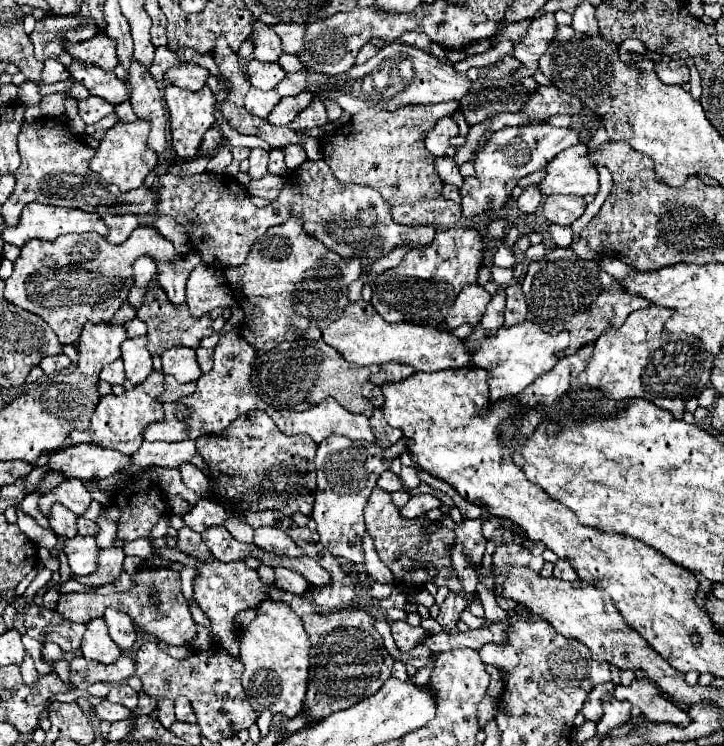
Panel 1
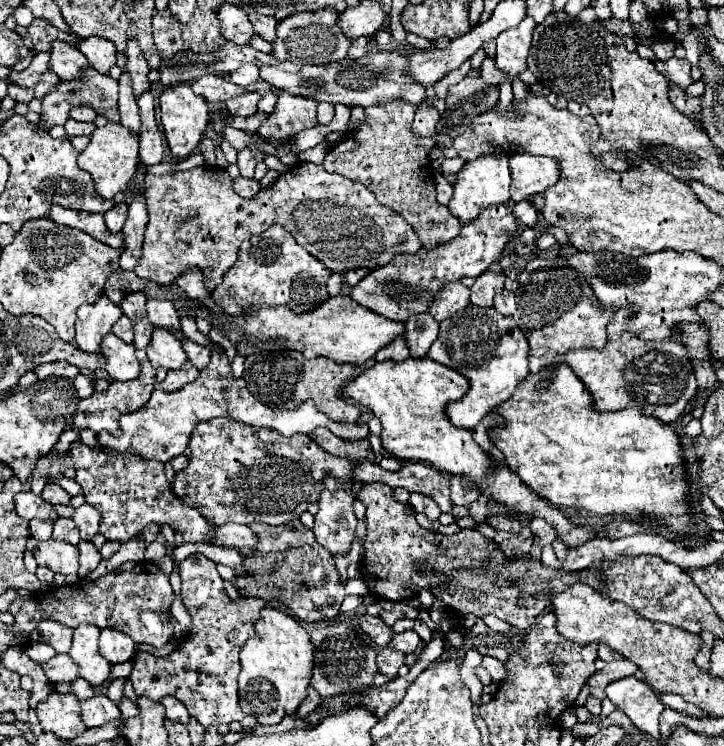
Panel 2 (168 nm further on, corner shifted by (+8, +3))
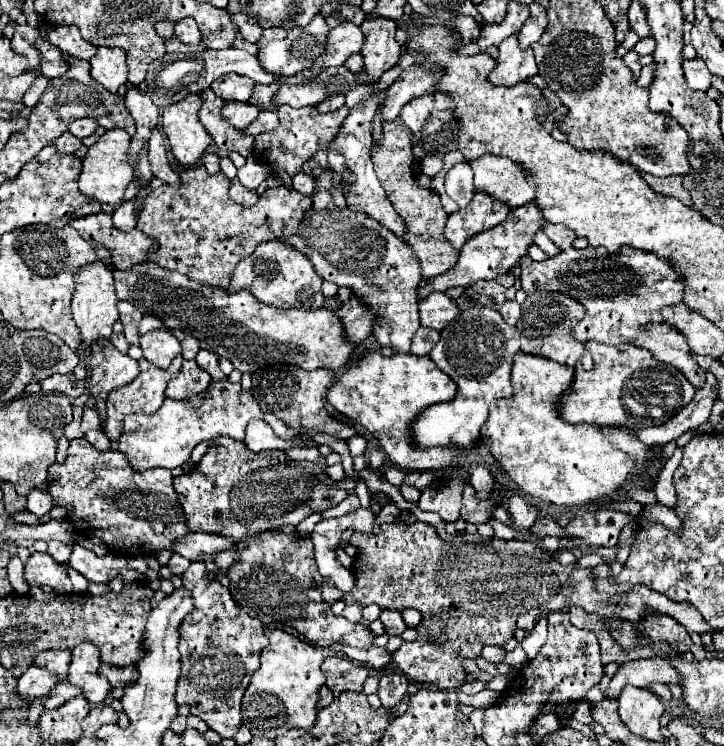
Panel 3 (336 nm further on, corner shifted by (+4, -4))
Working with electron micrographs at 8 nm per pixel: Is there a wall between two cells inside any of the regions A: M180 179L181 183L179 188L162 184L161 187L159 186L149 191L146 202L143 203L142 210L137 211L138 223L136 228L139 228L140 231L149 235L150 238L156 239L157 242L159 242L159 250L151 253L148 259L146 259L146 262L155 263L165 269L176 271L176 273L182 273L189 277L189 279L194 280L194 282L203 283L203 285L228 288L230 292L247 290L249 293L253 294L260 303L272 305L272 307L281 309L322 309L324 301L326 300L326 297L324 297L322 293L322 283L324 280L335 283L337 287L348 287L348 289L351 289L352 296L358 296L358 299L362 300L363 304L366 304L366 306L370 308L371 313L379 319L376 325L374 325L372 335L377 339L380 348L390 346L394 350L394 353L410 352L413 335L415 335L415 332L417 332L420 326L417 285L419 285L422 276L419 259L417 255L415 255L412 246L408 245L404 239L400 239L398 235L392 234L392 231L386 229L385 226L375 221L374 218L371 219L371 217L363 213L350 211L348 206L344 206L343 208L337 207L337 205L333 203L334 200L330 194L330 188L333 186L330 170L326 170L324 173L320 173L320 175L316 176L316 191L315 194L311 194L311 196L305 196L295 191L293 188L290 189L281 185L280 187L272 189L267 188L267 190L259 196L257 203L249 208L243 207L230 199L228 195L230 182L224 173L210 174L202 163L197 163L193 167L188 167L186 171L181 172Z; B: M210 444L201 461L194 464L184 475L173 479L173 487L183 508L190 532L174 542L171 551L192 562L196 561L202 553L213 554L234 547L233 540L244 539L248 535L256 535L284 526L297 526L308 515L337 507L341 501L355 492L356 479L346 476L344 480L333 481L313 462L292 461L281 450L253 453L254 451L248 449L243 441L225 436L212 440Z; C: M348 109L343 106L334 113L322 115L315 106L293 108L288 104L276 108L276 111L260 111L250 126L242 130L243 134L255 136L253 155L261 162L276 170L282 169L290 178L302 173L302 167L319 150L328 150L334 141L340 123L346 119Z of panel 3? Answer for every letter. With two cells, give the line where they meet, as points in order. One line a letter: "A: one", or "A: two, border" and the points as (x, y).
A: two, border (323, 280), (301, 252), (275, 239), (262, 242), (234, 267), (228, 287)
B: two, border (190, 532), (218, 533), (233, 539)
C: two, border (276, 111), (278, 125), (255, 136)

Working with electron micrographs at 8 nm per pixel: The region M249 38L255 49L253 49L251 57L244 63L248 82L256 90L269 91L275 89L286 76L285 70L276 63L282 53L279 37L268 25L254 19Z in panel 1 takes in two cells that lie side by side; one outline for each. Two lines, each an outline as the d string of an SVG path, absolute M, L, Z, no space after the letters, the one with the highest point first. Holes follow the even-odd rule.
M257 19L252 20L252 33L249 36L255 49L252 59L264 62L276 62L282 53L281 42L275 31Z
M251 57L245 61L244 70L248 82L261 91L275 89L286 76L285 70L276 62L257 61Z

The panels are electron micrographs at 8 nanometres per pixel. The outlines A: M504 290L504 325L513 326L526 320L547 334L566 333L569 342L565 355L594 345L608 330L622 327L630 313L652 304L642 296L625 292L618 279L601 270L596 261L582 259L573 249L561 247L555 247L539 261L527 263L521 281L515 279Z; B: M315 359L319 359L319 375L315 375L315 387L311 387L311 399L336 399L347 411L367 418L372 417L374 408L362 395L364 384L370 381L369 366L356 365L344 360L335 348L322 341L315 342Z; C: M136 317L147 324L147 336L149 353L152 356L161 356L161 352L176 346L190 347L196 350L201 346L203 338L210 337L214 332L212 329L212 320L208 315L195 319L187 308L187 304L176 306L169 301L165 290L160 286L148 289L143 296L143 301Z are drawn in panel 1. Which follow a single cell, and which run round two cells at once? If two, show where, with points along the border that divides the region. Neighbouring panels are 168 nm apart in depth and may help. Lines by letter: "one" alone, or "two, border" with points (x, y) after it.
A: two, border (521, 281), (521, 289), (527, 306), (526, 319)
B: one
C: one

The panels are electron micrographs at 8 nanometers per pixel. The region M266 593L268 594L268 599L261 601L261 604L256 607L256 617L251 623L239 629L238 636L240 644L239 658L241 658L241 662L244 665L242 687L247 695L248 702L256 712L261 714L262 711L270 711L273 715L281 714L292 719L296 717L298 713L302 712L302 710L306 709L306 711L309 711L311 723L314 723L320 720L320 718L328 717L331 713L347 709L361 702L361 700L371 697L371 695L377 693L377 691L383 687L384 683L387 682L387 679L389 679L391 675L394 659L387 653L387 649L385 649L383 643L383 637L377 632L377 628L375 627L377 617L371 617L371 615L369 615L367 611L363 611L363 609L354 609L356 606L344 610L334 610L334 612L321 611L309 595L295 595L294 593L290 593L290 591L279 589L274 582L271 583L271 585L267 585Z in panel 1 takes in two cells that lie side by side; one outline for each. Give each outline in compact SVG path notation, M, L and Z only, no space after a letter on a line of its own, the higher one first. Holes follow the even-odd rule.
M275 583L267 585L268 598L272 601L285 602L291 606L294 613L297 614L308 635L311 643L310 649L310 671L308 680L308 690L306 693L306 700L304 701L304 708L309 711L311 723L314 723L320 718L328 717L331 713L347 709L352 705L356 705L361 700L371 697L377 693L384 683L387 682L391 675L394 659L387 649L385 649L383 637L377 632L375 623L377 617L371 617L367 611L363 609L354 609L356 606L346 608L344 610L334 610L334 612L321 611L309 595L295 595L290 591L279 589Z
M261 601L256 617L239 629L241 662L244 665L242 687L256 712L270 711L292 719L304 710L310 671L311 643L303 622L285 602Z

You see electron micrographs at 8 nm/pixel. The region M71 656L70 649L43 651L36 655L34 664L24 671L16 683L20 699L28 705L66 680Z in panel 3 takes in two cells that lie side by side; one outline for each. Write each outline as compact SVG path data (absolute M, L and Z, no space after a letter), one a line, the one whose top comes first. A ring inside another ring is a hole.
M70 649L43 651L36 655L34 664L54 672L61 680L66 680L71 656Z
M32 664L19 677L16 683L16 692L20 699L28 705L33 700L47 695L47 692L59 683L62 683L61 677L56 676L54 672Z

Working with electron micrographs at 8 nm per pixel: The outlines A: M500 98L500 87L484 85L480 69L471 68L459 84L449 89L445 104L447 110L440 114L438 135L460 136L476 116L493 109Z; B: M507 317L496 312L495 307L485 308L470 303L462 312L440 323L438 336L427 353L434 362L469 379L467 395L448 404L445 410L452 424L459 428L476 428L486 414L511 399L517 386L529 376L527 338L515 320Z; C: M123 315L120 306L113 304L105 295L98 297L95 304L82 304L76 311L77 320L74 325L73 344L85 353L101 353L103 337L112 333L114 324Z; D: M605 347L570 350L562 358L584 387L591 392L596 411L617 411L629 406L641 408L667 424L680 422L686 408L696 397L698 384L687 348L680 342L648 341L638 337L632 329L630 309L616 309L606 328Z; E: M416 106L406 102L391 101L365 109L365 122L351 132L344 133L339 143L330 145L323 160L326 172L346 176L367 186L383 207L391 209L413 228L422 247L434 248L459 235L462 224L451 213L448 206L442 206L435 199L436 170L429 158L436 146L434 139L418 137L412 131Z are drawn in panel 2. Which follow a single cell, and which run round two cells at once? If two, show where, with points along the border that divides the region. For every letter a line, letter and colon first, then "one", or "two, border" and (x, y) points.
A: one
B: one
C: one
D: one
E: one

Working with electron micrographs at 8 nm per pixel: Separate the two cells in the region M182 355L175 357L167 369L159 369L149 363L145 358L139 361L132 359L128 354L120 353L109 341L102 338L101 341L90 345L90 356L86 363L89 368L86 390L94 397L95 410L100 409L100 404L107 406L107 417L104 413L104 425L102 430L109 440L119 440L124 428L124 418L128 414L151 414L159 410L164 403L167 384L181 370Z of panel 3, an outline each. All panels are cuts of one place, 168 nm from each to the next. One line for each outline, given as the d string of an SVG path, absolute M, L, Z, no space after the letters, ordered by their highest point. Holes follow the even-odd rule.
M109 338L90 345L86 363L89 368L86 390L96 400L95 410L105 404L109 392L131 383L140 372L138 361L120 353Z
M177 356L169 364L167 369L161 370L156 365L146 361L145 358L139 359L139 376L133 379L131 383L127 383L127 385L123 385L123 387L113 389L109 392L109 395L106 398L104 407L107 406L107 417L104 413L105 422L102 426L102 430L109 440L119 440L121 438L124 428L124 418L126 418L128 414L151 414L159 410L159 407L161 407L161 404L164 403L164 399L166 398L165 390L167 388L167 384L171 381L172 377L175 377L175 375L177 375L177 373L181 370L182 361L184 361L183 356Z

